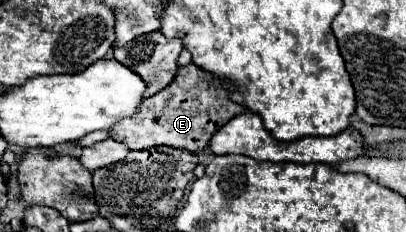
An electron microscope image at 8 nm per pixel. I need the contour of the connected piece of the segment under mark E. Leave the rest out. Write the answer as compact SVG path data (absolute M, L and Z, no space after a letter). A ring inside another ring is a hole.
M188 64L178 68L174 80L164 90L144 100L144 108L140 108L140 114L136 118L126 118L112 126L110 136L118 142L124 142L132 150L146 150L166 144L200 154L208 148L210 138L216 134L218 128L244 112L246 108L232 100L230 92L218 78L212 78L202 68ZM140 116L144 120L140 120Z

